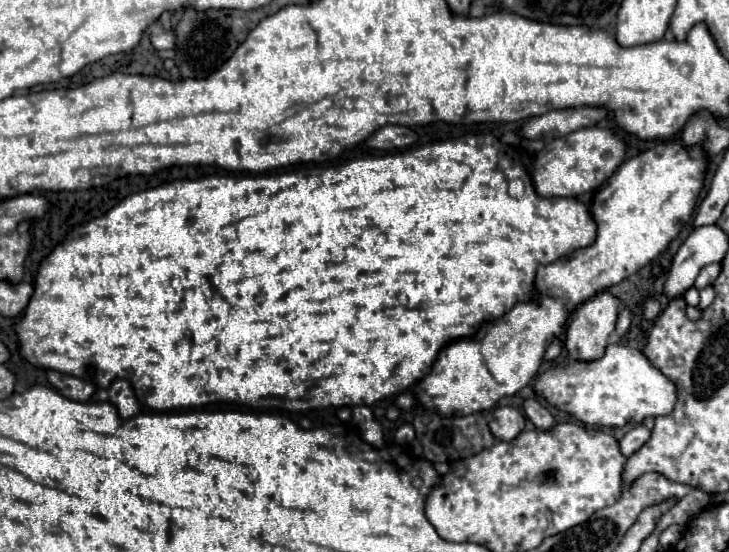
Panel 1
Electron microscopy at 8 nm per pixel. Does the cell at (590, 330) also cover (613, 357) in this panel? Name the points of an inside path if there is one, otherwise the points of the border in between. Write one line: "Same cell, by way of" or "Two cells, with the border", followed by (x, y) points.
Two cells, with the border (569, 358), (570, 360), (581, 361), (597, 360), (598, 358), (601, 358), (604, 355), (604, 352), (606, 351), (608, 344), (612, 341)

